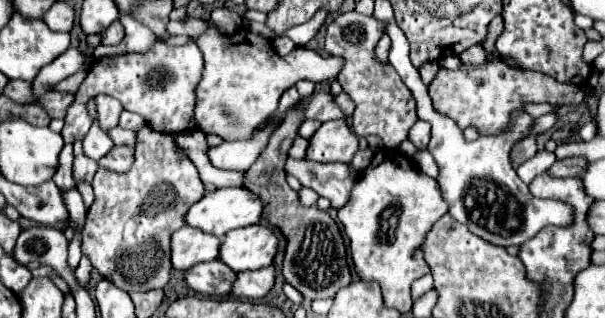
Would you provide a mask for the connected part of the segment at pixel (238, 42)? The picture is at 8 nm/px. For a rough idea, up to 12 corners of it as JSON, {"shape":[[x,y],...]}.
{"shape":[[246,26],[198,36],[198,130],[248,140],[298,80],[342,64],[308,48],[282,58]]}

